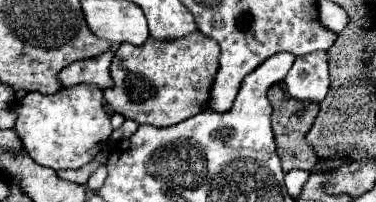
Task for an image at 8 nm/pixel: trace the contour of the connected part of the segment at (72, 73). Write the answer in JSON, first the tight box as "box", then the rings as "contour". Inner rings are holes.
{"box":[58,48,116,88],"contour":[[[110,48],[108,52],[104,52],[100,56],[72,62],[58,74],[62,86],[74,86],[74,84],[96,84],[98,88],[112,86],[108,68],[110,68],[110,60],[112,60],[114,52],[116,50]]]}

